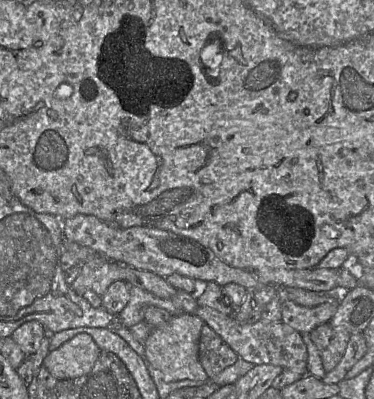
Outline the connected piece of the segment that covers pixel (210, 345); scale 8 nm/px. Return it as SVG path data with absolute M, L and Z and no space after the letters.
M205 323L201 329L198 355L209 379L233 365L239 358L238 354Z

